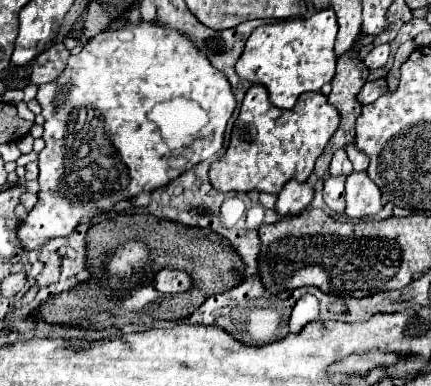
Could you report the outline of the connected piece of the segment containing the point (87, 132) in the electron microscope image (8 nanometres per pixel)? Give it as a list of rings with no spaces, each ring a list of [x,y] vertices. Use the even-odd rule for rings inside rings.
[[[151,22],[141,24],[125,24],[117,30],[99,32],[91,38],[77,56],[67,60],[65,70],[49,84],[41,84],[37,90],[37,102],[41,104],[41,114],[45,116],[45,148],[39,152],[39,202],[23,220],[17,230],[19,240],[27,250],[37,250],[41,244],[55,236],[69,236],[83,216],[95,216],[101,210],[111,210],[115,202],[129,200],[139,192],[151,192],[169,184],[173,178],[191,168],[191,148],[193,142],[207,142],[211,132],[225,132],[227,120],[235,108],[235,96],[231,92],[231,84],[223,72],[219,72],[209,58],[179,30],[157,26]],[[177,96],[191,98],[205,110],[205,126],[187,126],[193,132],[187,146],[171,150],[167,142],[161,138],[159,128],[147,118],[149,110],[157,102],[165,102]],[[177,154],[185,156],[185,164],[177,164]]]

